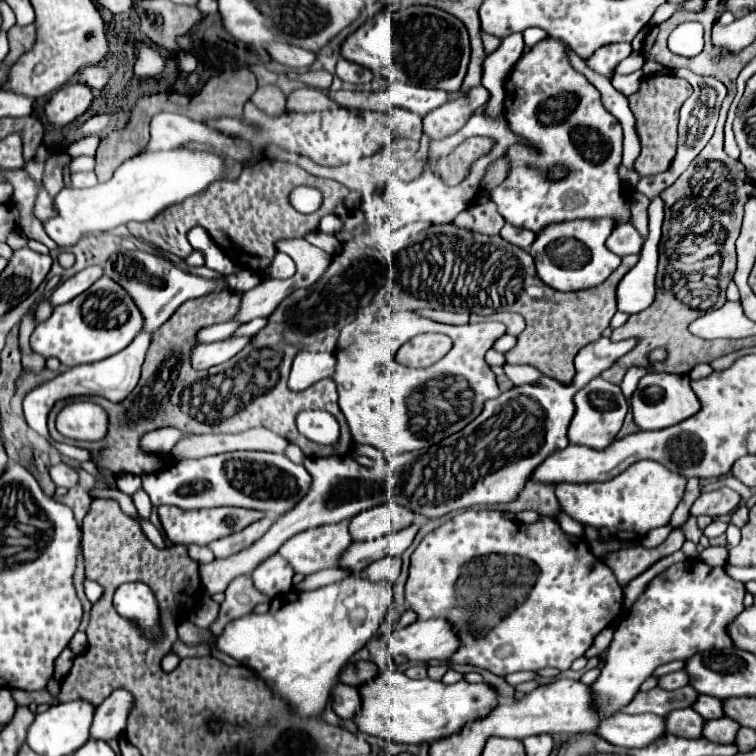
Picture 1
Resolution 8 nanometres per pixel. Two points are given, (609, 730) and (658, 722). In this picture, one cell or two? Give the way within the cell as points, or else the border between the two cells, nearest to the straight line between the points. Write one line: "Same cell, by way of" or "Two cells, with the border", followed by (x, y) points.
Same cell, by way of (648, 733)

